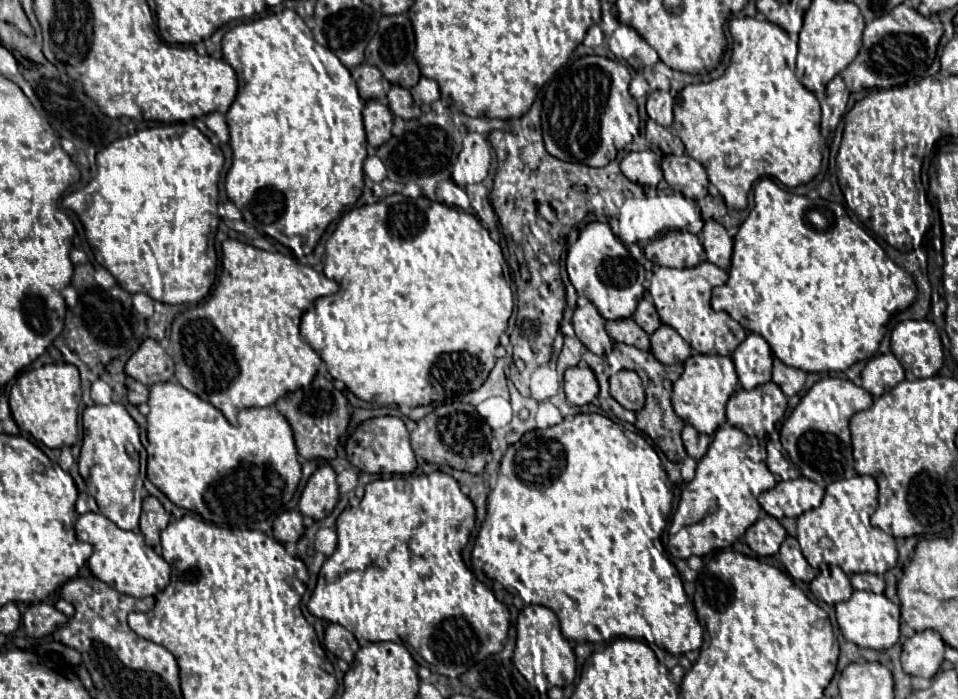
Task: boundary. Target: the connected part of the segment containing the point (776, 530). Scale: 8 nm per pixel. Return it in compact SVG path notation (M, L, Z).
M768 514L758 518L756 524L752 524L752 528L748 528L746 532L746 544L760 556L776 554L784 538L786 530L782 528L782 524Z

